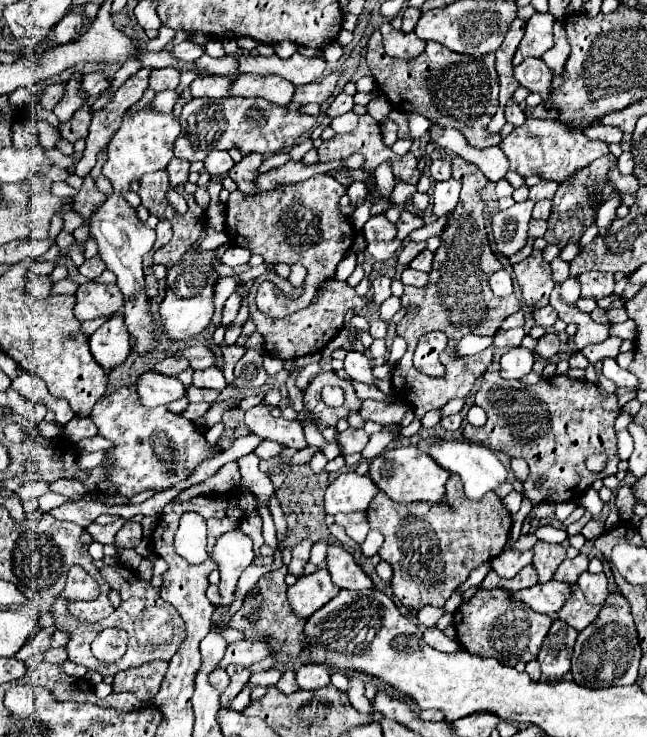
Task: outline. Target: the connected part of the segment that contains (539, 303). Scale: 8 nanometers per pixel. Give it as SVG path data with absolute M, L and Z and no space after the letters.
M532 250L526 260L514 264L512 268L528 308L542 308L550 304L554 280L550 280L550 264L542 258L542 250Z

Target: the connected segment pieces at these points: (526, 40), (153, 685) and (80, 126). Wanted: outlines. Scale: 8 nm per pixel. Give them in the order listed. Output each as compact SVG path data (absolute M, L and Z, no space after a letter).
M550 12L532 14L532 18L526 22L526 34L516 50L514 66L518 66L524 58L542 58L542 54L554 46L552 42L552 24L554 23L555 18Z
M154 660L138 668L130 668L126 672L118 672L114 676L112 690L114 692L132 692L140 702L154 698L160 690L162 678L166 674L168 662Z
M82 106L82 108L70 118L70 122L60 124L60 132L62 132L62 136L64 136L68 142L74 144L74 142L80 140L80 138L88 138L90 120L92 120L90 108L88 108L88 106Z

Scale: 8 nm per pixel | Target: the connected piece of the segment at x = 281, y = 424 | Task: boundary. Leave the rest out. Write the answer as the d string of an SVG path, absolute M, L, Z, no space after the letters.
M266 404L254 406L246 412L246 426L250 432L260 436L262 440L276 440L288 448L306 448L304 432L300 422L290 422L284 418L272 418Z

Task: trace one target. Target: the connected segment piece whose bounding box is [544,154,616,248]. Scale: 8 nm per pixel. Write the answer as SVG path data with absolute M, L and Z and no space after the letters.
M608 154L596 162L592 162L586 170L580 170L570 182L564 182L558 186L558 192L556 196L552 198L552 216L548 220L548 232L544 234L546 242L548 244L558 244L558 246L566 246L570 242L578 242L582 238L582 234L586 232L586 228L594 222L596 218L596 212L590 208L590 192L588 188L602 188L602 198L610 198L614 194L614 188L606 184L606 172L610 170L610 166L616 162L616 156L614 154Z

